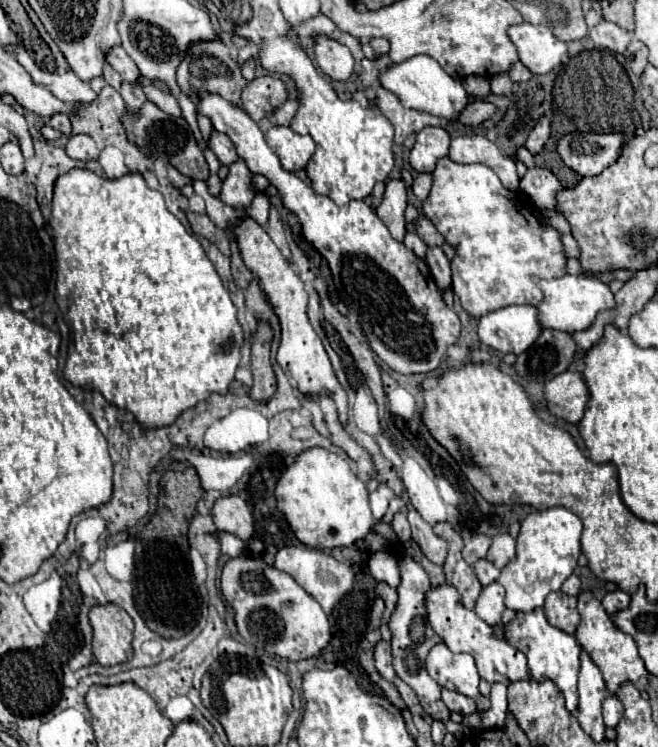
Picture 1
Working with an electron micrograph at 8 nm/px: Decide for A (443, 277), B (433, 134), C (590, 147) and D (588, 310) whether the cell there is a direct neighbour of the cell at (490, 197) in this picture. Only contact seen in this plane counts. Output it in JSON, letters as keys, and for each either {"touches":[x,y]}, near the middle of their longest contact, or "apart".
{"A":{"touches":[450,275]},"B":{"touches":[437,163]},"C":"apart","D":{"touches":[540,288]}}

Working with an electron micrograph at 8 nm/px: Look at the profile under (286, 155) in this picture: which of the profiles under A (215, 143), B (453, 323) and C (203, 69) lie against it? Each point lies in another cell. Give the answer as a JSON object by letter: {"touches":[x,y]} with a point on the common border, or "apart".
{"A":"apart","B":{"touches":[276,154]},"C":"apart"}

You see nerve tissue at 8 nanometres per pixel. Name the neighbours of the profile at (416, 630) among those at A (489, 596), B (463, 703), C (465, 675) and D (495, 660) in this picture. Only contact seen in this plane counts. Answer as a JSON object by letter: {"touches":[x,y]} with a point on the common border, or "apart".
{"A":"apart","B":{"touches":[443,701]},"C":{"touches":[426,668]},"D":{"touches":[427,616]}}

